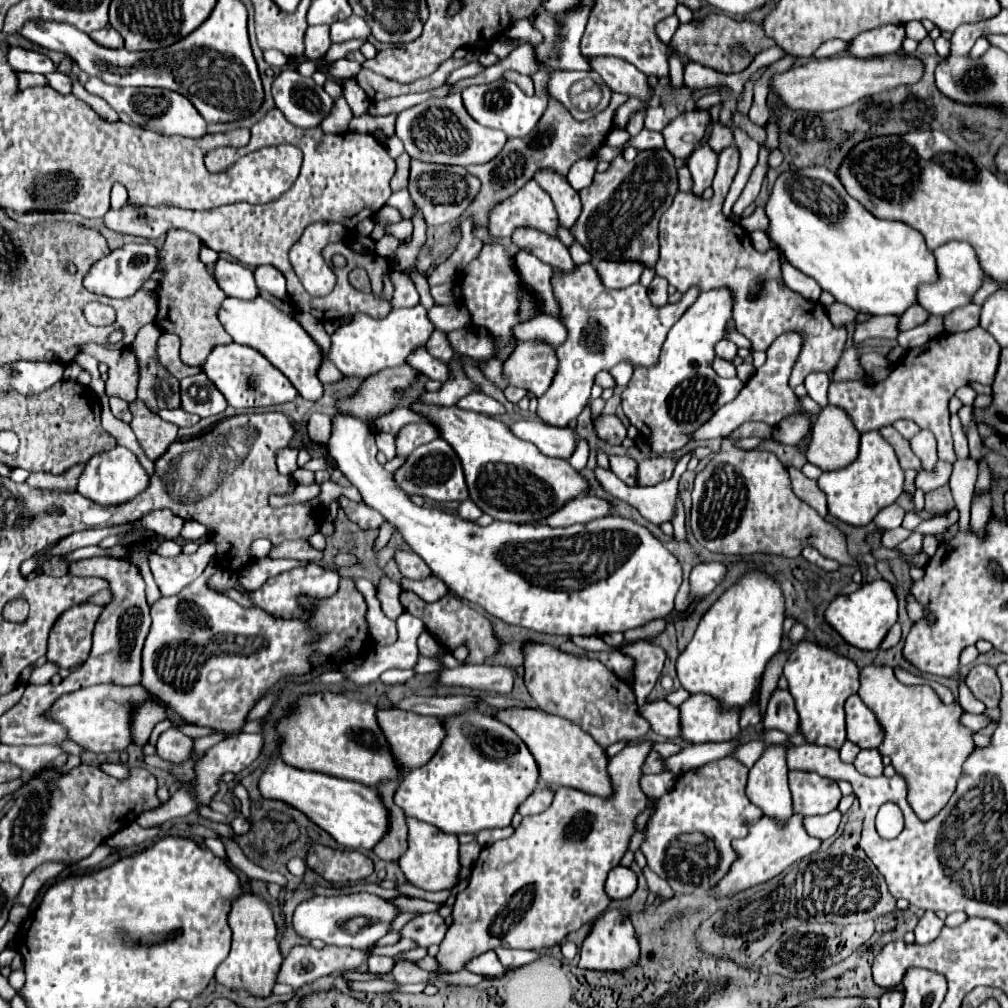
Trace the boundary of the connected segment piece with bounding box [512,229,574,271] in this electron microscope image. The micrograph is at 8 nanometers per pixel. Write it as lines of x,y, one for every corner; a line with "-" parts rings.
516,229
516,233
512,233
512,241
520,249
536,255
540,261
552,267
560,267
562,271
574,269
574,261
568,253
568,247
556,237
548,237
546,233
536,233
536,229

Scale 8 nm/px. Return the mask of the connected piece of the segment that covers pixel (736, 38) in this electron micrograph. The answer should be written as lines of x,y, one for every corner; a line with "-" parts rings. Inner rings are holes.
710,15
702,23
686,23
680,25
678,31
674,33
672,41
668,43
668,49
676,49
680,55
688,53
690,61
696,61
700,65
712,67
716,71
724,73
738,73
750,65
754,55
766,47
772,47
774,43
764,35
764,29
756,23
750,21
734,21
726,15
-
738,45
742,45
748,53
738,53

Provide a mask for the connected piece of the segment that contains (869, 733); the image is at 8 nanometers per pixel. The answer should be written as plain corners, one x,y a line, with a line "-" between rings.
852,695
846,701
846,729
848,741
860,745
862,749
874,749
884,739
884,729
874,719
874,713
860,701
858,695

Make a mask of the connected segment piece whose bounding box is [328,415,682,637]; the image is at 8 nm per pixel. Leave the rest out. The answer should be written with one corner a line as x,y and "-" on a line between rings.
346,415
332,417
332,437
328,451
336,459
336,469
360,491
364,503
382,513
392,523
410,549
424,559
436,577
462,599
480,605
494,617
506,623
520,625
532,631
550,635
604,635
612,631
626,631
640,627
652,619
664,619
674,609
674,597
682,583
682,569
676,557
646,529
630,519
610,515
584,525
572,527
548,527
548,525
512,525
506,521
494,521
488,527
476,521
460,519
458,515
444,513
434,507
420,507
396,485
392,473
388,473
376,461
376,441
368,427

